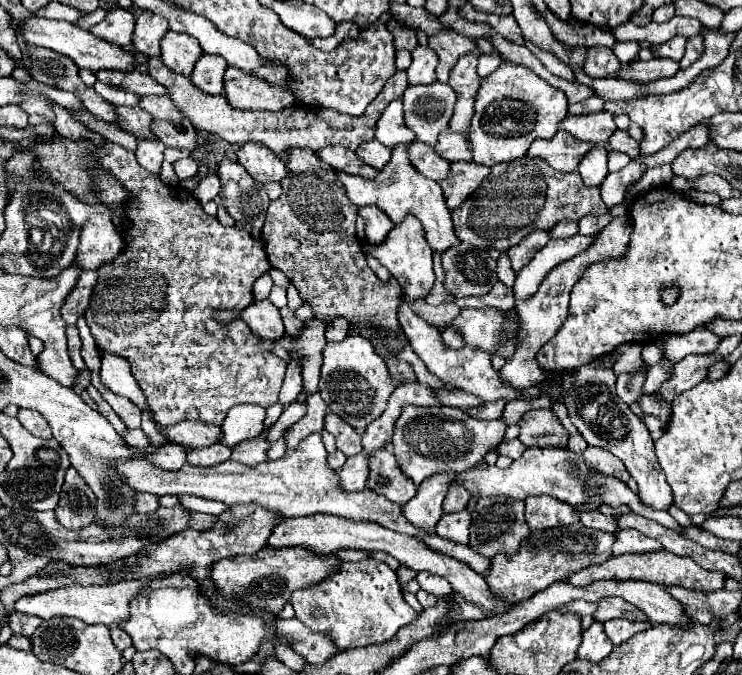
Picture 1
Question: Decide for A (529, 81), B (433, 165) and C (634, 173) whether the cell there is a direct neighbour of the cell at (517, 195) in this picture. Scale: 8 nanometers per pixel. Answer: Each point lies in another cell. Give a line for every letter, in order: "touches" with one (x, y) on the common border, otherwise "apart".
A: touches (508, 161)
B: apart
C: touches (602, 199)

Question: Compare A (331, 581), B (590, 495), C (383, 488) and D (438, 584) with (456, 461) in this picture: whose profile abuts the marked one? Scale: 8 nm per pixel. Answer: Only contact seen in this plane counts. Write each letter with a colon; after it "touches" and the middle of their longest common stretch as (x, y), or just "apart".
A: apart
B: touches (467, 470)
C: touches (401, 469)
D: apart

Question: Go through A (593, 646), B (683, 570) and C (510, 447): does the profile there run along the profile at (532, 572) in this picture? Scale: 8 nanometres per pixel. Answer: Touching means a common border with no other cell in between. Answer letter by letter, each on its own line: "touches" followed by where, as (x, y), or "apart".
A: apart
B: touches (587, 566)
C: apart

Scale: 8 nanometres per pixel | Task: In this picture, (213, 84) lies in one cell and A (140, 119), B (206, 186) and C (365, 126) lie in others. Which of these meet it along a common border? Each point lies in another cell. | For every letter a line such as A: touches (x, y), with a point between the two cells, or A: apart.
A: apart
B: apart
C: touches (201, 89)

